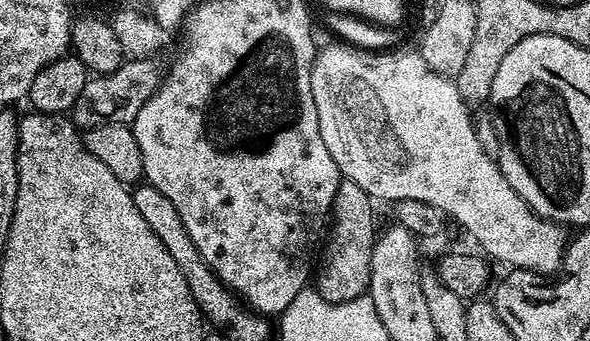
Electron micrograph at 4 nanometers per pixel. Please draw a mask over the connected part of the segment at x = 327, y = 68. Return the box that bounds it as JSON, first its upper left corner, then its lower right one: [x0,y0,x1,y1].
[311,43,569,274]

